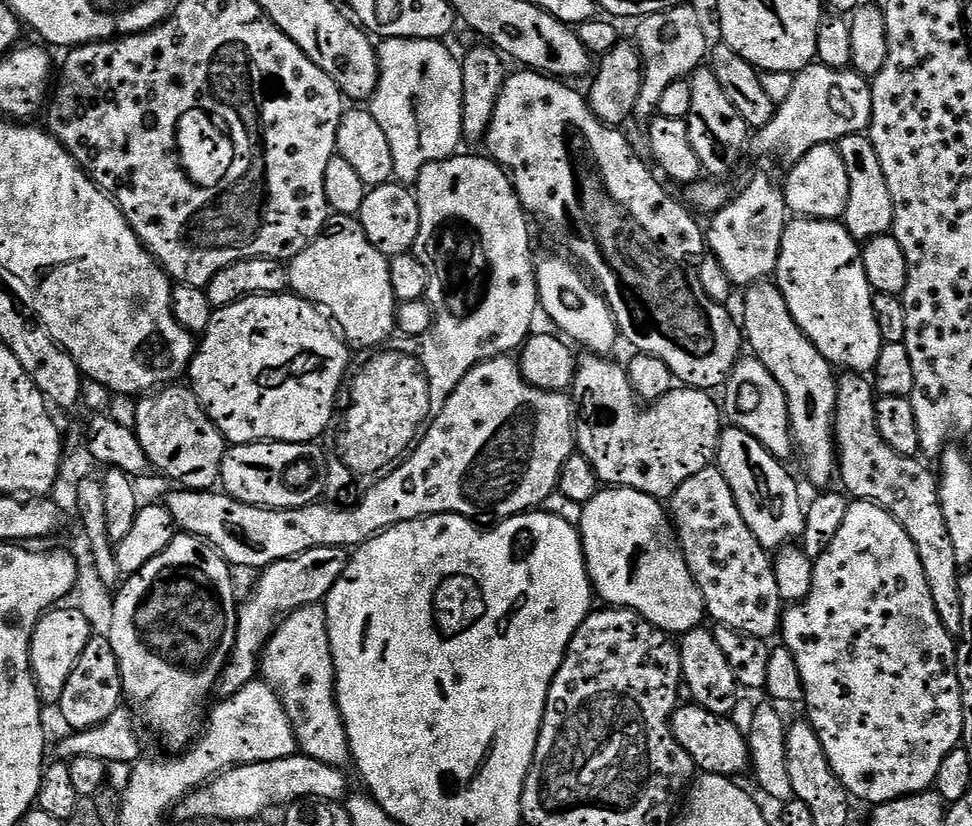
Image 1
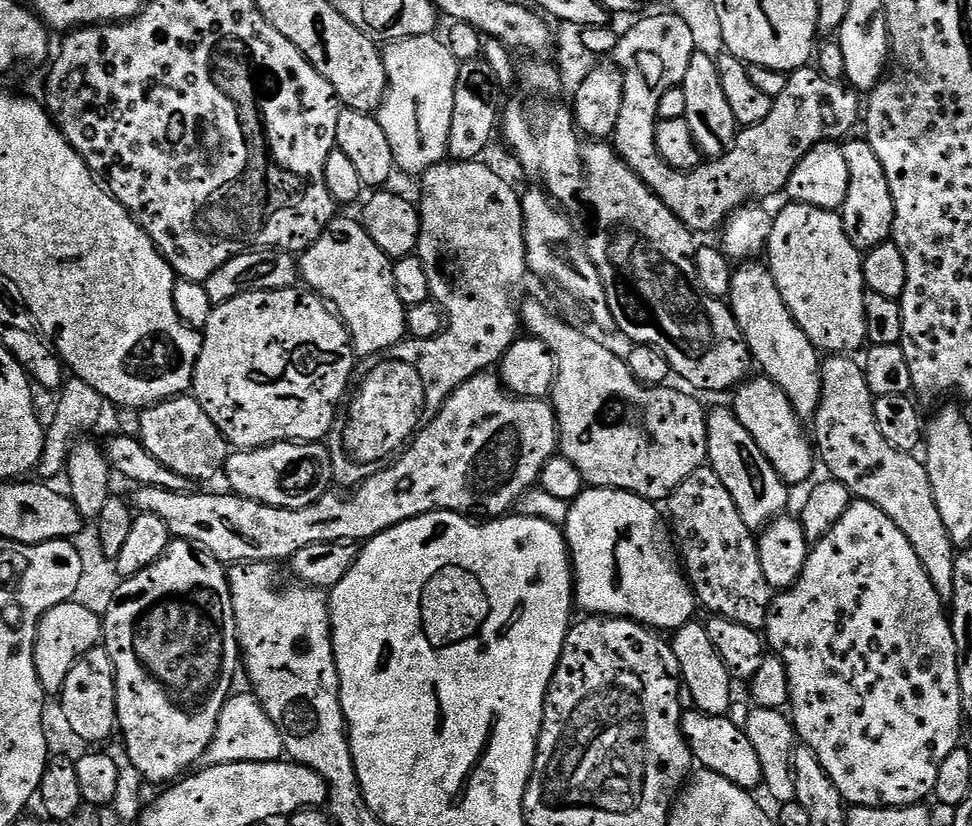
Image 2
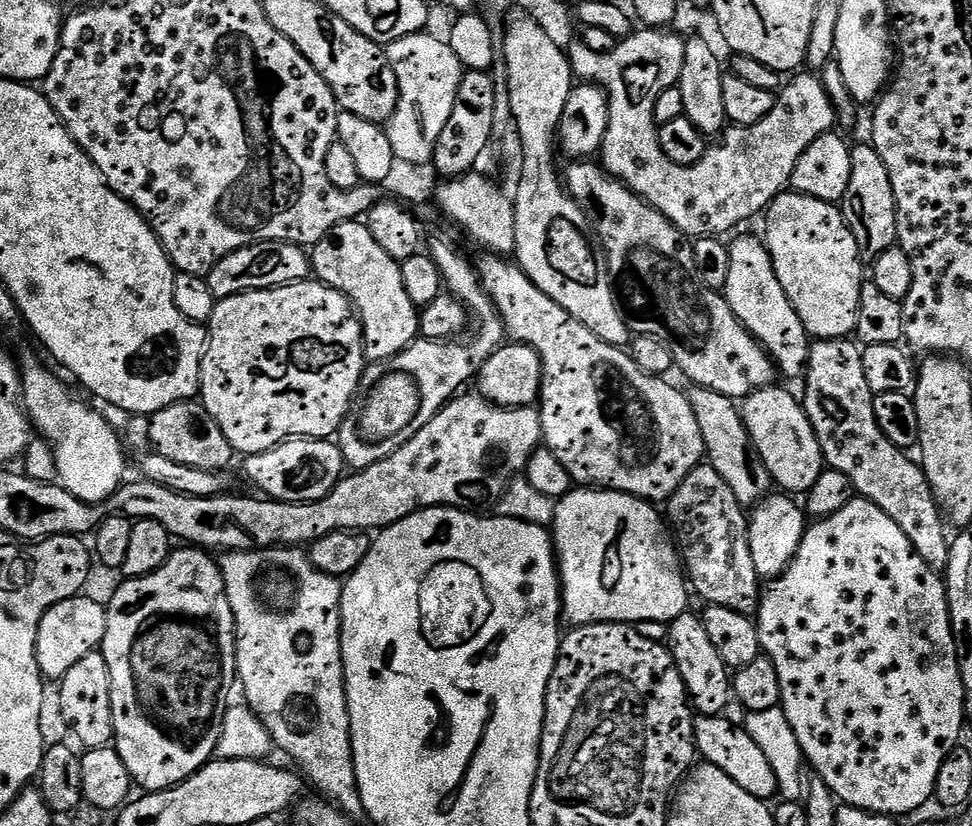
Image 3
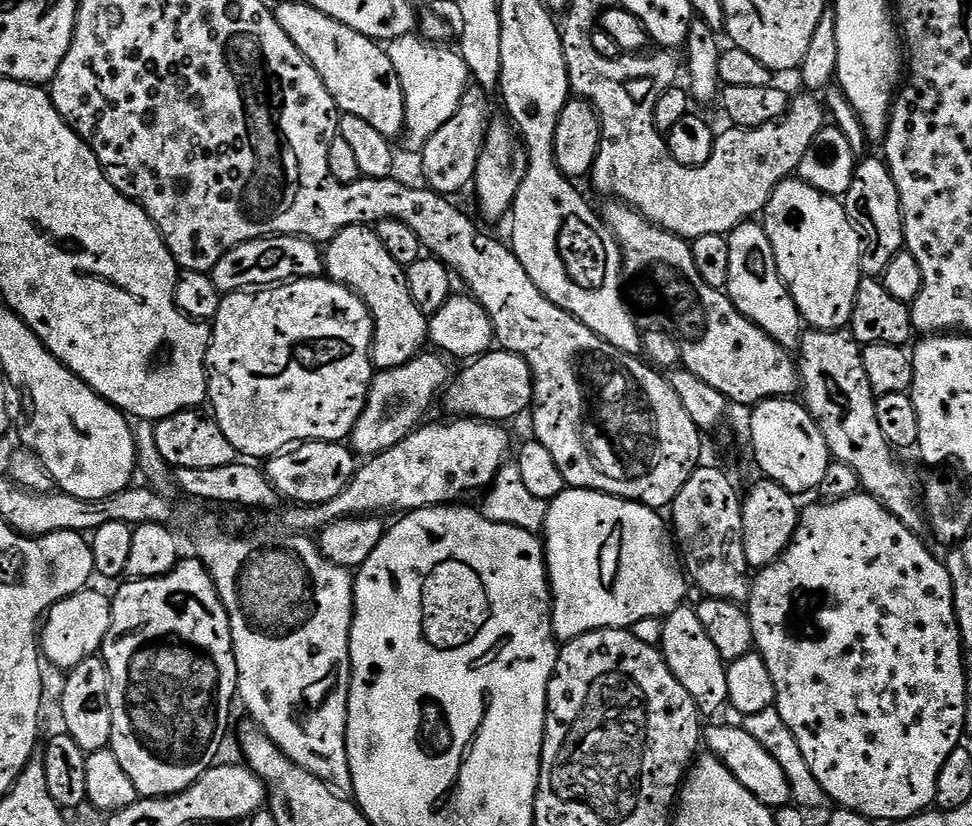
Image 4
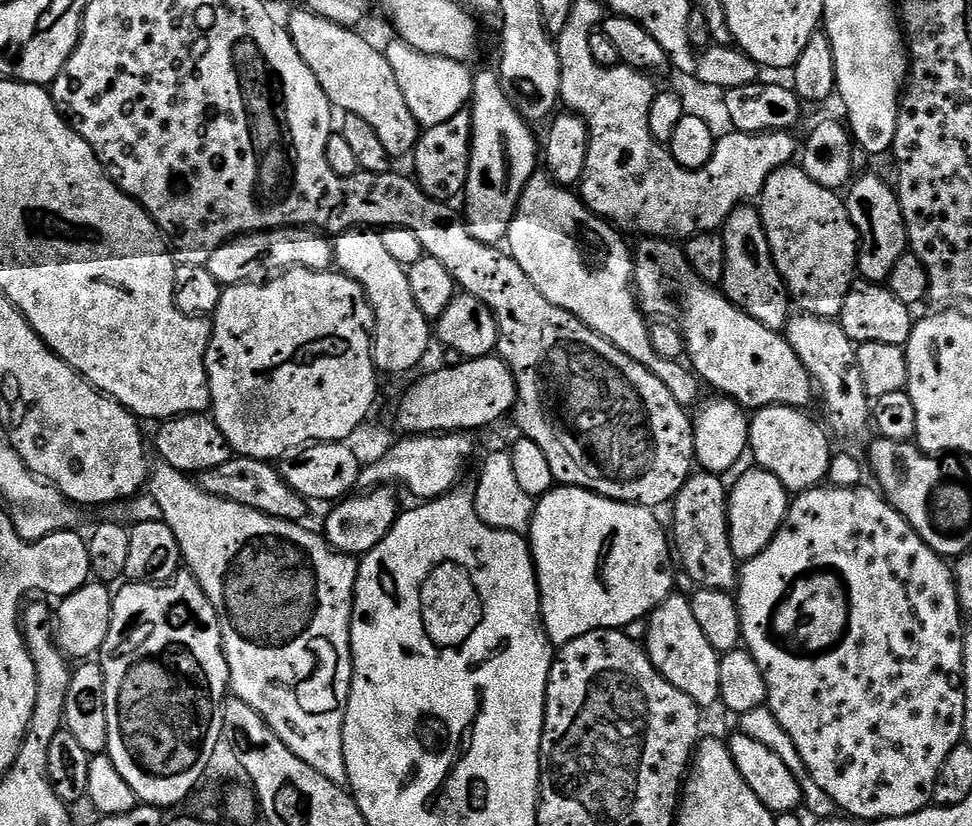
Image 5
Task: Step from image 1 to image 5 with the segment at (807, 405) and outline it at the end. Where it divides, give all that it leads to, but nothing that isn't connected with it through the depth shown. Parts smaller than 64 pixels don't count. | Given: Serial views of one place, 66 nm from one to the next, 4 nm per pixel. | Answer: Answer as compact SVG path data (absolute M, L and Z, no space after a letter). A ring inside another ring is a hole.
M759 207L736 208L728 215L722 235L726 246L726 274L722 285L724 295L743 312L748 312L755 320L762 322L762 326L783 330L790 315L790 293L784 287L784 279L776 269Z

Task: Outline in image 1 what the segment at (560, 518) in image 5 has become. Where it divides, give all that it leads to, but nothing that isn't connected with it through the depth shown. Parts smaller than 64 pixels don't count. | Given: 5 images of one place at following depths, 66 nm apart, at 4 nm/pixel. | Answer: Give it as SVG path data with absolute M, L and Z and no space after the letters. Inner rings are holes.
M611 486L605 487L603 490L597 492L594 498L590 498L590 502L583 505L582 518L578 525L580 533L580 541L584 547L584 561L588 567L588 577L592 579L592 586L597 597L604 599L603 603L608 606L615 606L617 608L628 608L631 612L638 613L639 616L644 616L650 621L654 627L661 628L664 632L669 634L683 634L685 632L692 632L695 628L701 627L705 623L706 613L704 610L704 599L698 590L698 586L694 582L694 578L690 574L690 570L686 566L686 558L680 549L680 541L676 538L676 529L670 519L669 513L666 511L659 499L654 496L647 496L633 488L613 488Z

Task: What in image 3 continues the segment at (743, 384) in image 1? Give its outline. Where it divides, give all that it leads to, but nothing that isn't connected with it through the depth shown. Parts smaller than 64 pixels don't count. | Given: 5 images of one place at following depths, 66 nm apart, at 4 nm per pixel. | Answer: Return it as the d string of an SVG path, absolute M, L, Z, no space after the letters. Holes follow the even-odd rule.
M780 387L763 388L744 397L744 425L766 470L772 475L773 485L788 494L806 494L810 486L818 482L818 474L825 470L824 455L803 403L797 397L795 400L786 389Z

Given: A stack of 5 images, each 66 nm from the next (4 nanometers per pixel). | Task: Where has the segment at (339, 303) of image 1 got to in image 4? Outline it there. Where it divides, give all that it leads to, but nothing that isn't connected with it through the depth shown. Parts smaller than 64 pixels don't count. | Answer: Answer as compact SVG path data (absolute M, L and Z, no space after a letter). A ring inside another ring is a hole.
M355 224L342 230L333 240L328 241L323 249L324 271L327 279L335 284L345 284L351 292L363 300L372 315L372 363L377 369L397 368L413 358L421 355L428 344L428 317L414 306L414 298L410 298L410 286L406 282L405 265L394 262L386 246L378 238L371 227Z

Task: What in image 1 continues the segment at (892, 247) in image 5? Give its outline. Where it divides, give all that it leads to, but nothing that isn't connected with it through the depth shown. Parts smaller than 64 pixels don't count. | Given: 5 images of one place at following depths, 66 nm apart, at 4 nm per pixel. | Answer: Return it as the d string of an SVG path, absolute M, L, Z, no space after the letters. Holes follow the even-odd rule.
M864 134L843 136L838 147L842 163L846 166L846 178L850 178L850 202L846 202L842 217L844 227L857 242L889 235L894 202L890 198L890 186L886 186L886 174L882 174L882 162L878 162L878 150L874 150L872 141Z

